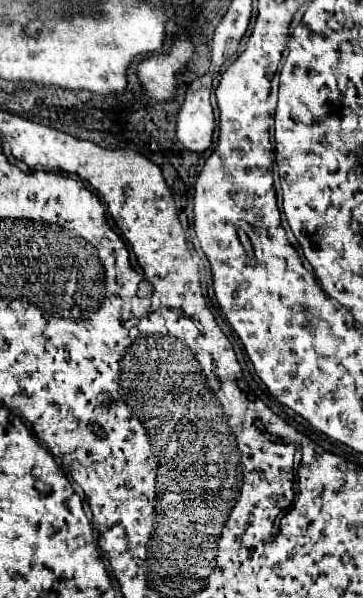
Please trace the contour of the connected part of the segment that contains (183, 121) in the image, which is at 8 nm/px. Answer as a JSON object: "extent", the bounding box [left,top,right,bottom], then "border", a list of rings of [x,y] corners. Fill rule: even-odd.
{"extent":[178,76,214,152],"border":[[[208,76],[196,78],[190,84],[186,100],[178,112],[178,140],[192,152],[204,152],[212,144],[214,112],[210,92],[212,80],[208,80]]]}

